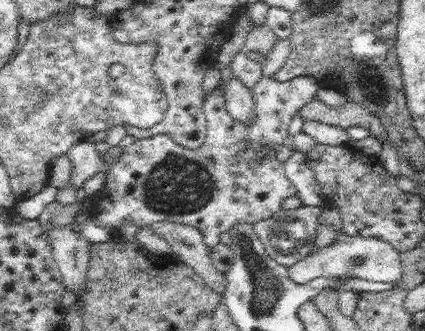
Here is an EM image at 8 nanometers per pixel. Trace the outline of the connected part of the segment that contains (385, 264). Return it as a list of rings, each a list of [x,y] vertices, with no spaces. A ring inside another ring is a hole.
[[[342,235],[339,241],[324,249],[312,247],[304,259],[289,267],[289,280],[295,284],[307,284],[317,277],[329,279],[346,278],[347,273],[355,278],[372,282],[393,283],[403,275],[400,253],[387,241],[377,237]]]

